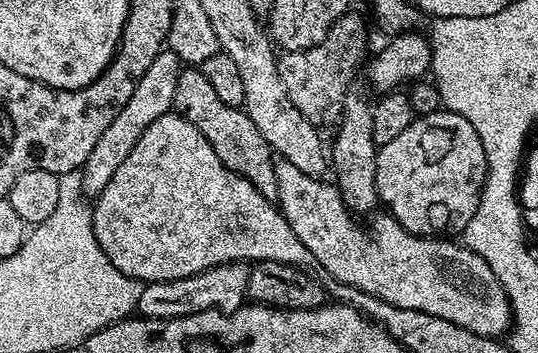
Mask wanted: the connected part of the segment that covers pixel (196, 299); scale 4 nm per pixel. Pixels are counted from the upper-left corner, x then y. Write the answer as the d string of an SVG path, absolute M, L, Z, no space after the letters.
M228 262L207 268L195 276L187 276L183 280L150 282L141 287L136 313L143 318L182 318L208 310L222 310L224 314L230 314L246 305L249 271L250 267L246 263Z

